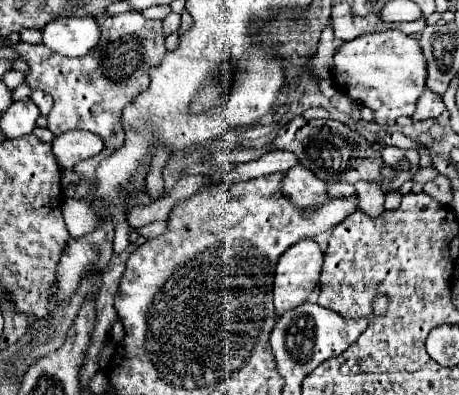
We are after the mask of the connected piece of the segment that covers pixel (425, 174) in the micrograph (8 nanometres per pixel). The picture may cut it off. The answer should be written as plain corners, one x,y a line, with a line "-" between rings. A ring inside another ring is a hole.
429,166
429,168
421,168
421,170
417,170
417,172
415,172
415,176
413,176
413,180
415,180
415,182
421,182
421,184
425,184
425,182
429,182
429,180
437,178
437,176
439,176
437,168

